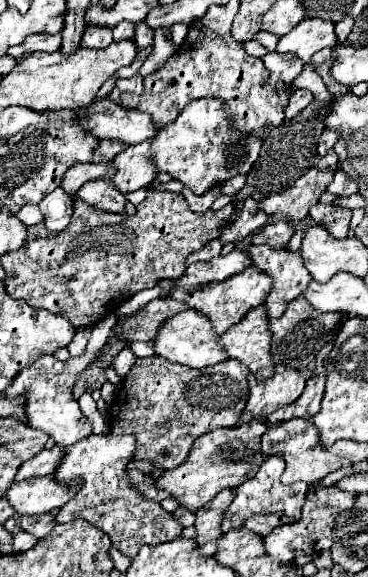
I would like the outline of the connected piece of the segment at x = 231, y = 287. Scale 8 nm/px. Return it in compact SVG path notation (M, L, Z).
M249 265L245 271L241 271L237 275L231 275L221 283L207 283L207 285L195 289L195 291L189 291L189 293L185 289L173 289L169 297L177 299L177 301L187 301L197 311L203 311L211 319L215 331L219 335L223 335L233 325L237 325L249 313L249 309L261 305L267 299L269 291L271 291L271 285L273 285L273 281L269 279L269 275L265 271Z

